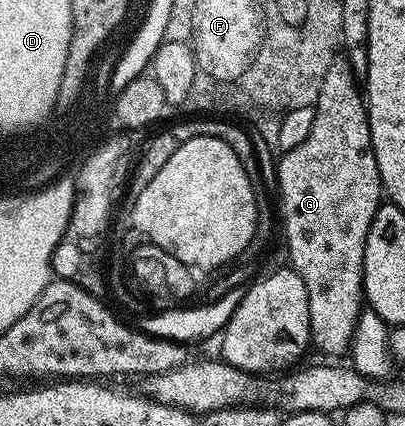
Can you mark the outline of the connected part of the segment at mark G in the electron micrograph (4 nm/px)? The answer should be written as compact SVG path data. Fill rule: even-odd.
M332 62L322 79L322 93L318 93L315 108L314 125L306 141L279 156L276 179L280 182L280 211L284 214L284 239L288 242L287 262L302 277L308 294L311 346L324 355L340 355L352 346L354 329L365 302L364 250L370 225L382 202L382 184L372 148L366 99L347 62Z

